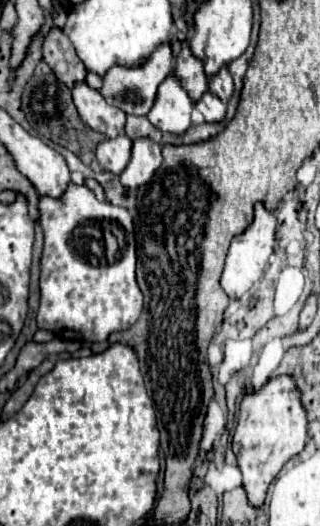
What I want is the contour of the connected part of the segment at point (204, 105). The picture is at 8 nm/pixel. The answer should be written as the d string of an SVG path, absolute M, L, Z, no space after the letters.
M207 91L201 101L195 103L195 107L203 113L205 121L207 123L221 123L225 119L225 113L227 113L227 107L221 103L221 99L217 95L213 95L211 91Z

